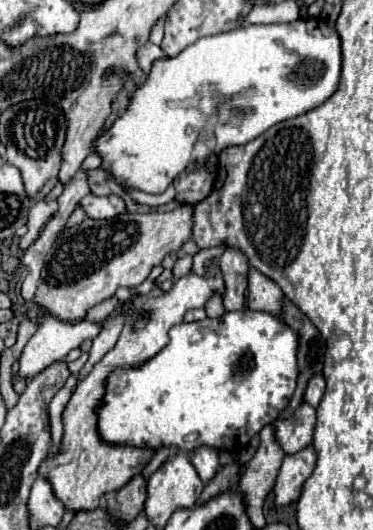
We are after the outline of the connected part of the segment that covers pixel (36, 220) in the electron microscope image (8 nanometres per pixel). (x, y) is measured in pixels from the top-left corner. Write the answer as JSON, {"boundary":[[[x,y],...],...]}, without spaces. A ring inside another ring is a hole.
{"boundary":[[[50,200],[50,202],[36,202],[32,208],[30,208],[30,226],[28,226],[28,232],[26,236],[20,238],[20,250],[26,250],[38,236],[40,236],[40,230],[44,228],[44,224],[48,222],[48,218],[58,210],[58,202],[56,200]]]}

